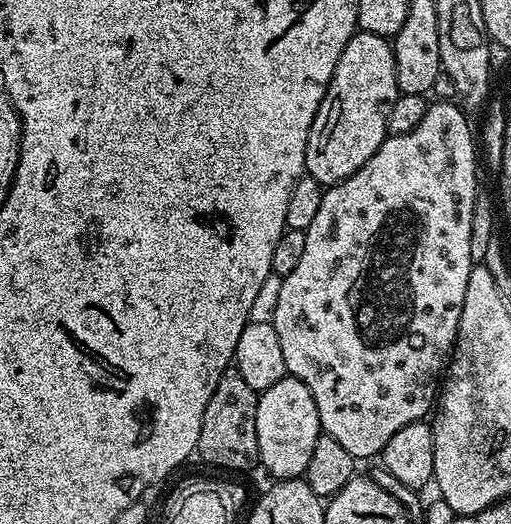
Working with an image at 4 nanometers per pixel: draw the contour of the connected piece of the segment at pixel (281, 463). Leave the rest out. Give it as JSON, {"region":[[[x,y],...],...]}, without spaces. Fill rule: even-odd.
{"region":[[[288,376],[277,380],[277,384],[273,384],[273,388],[265,388],[259,394],[257,404],[259,462],[272,474],[272,479],[303,478],[309,468],[309,456],[313,456],[313,444],[317,444],[320,433],[317,404],[313,404],[313,392],[309,392],[309,388],[305,388],[305,384],[301,384],[301,380]]]}

